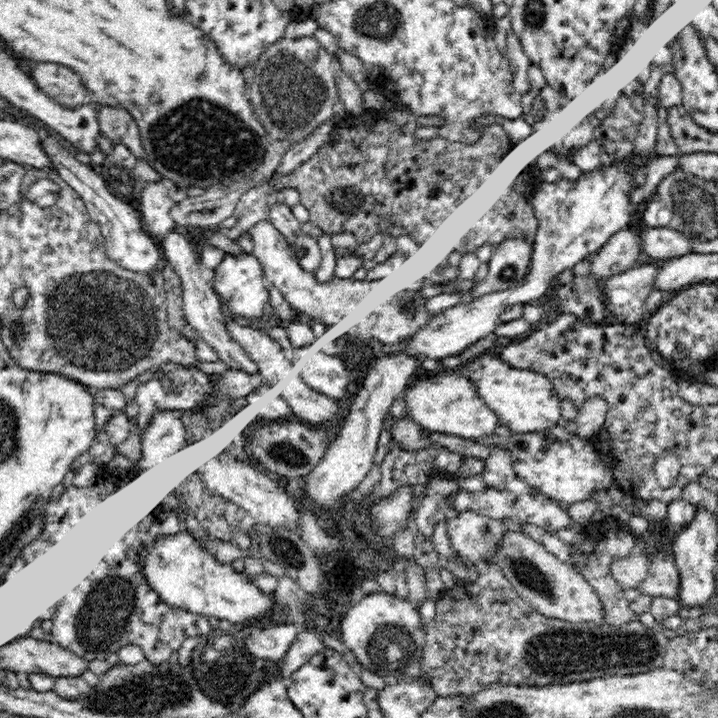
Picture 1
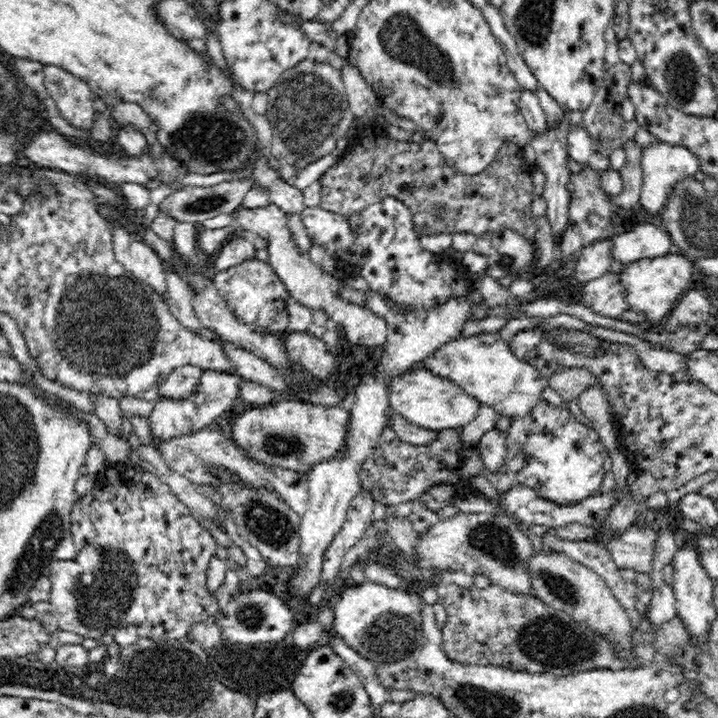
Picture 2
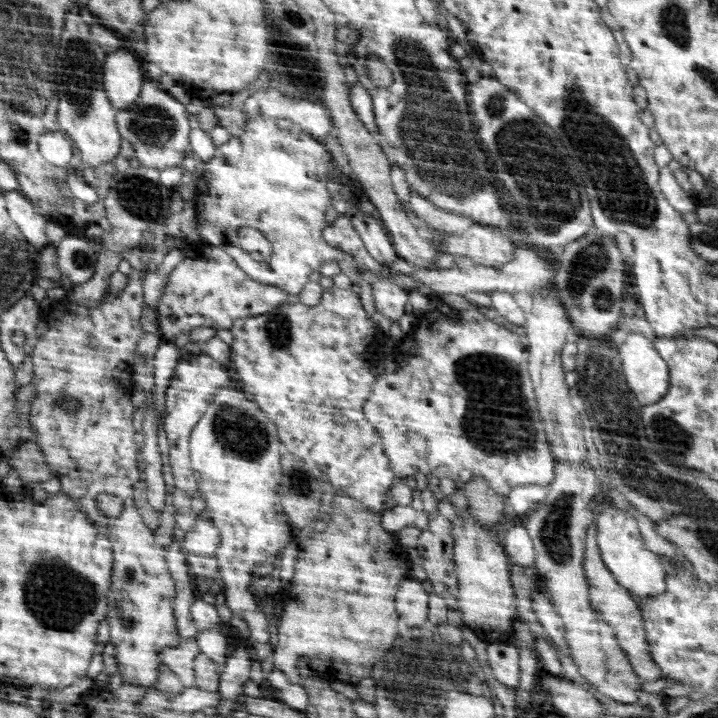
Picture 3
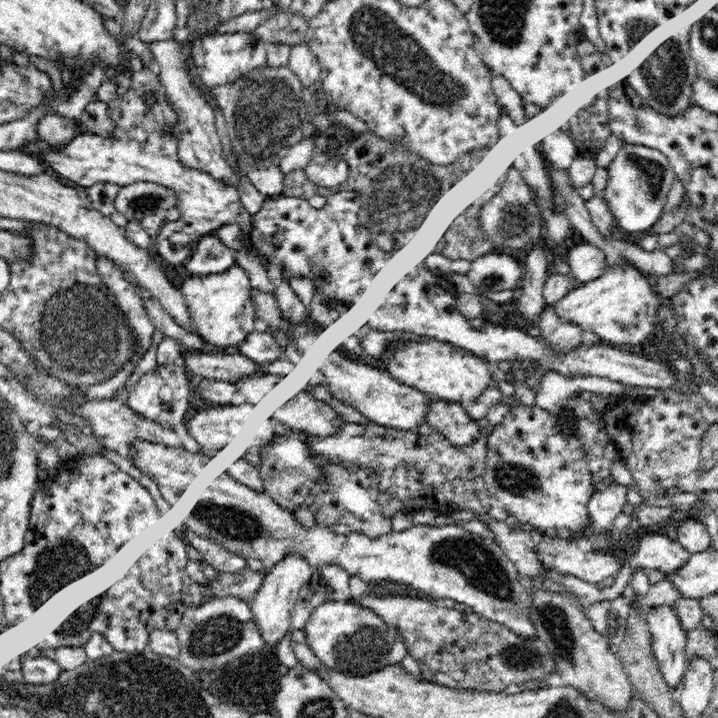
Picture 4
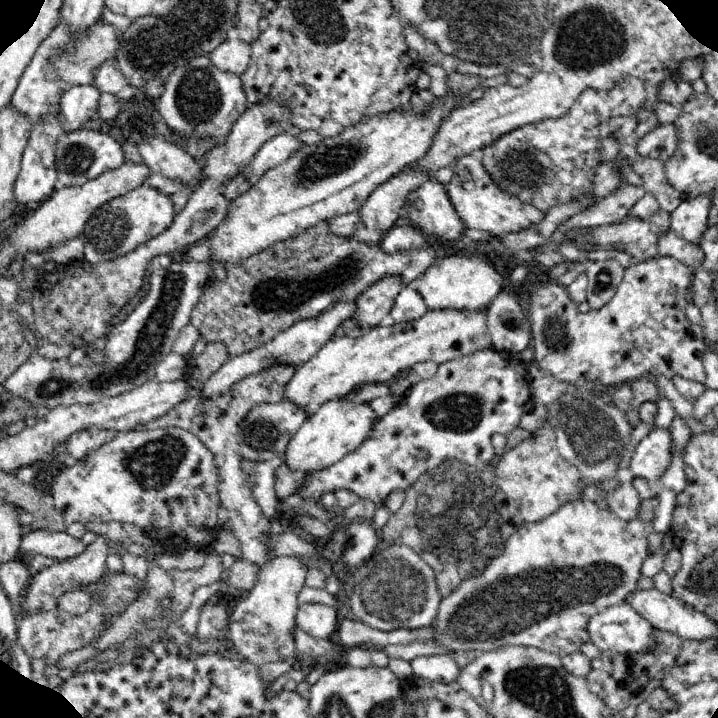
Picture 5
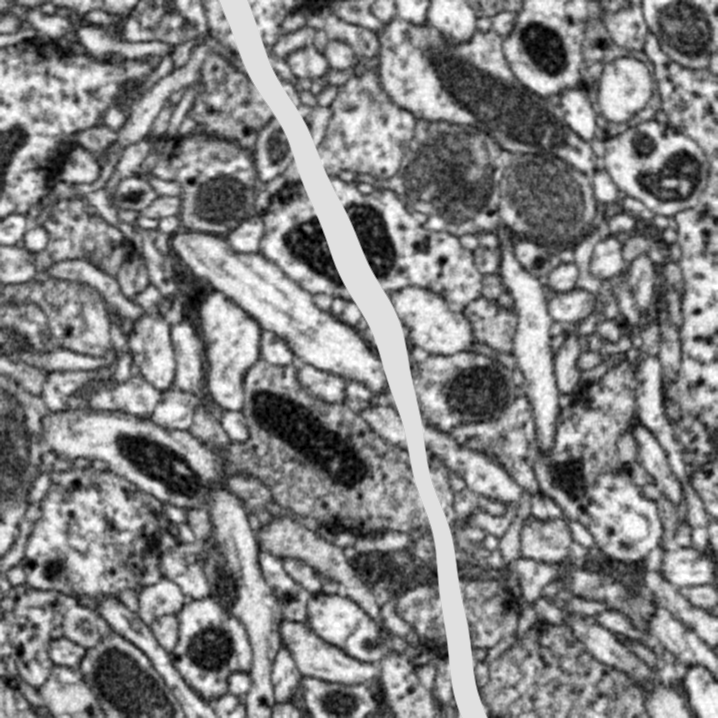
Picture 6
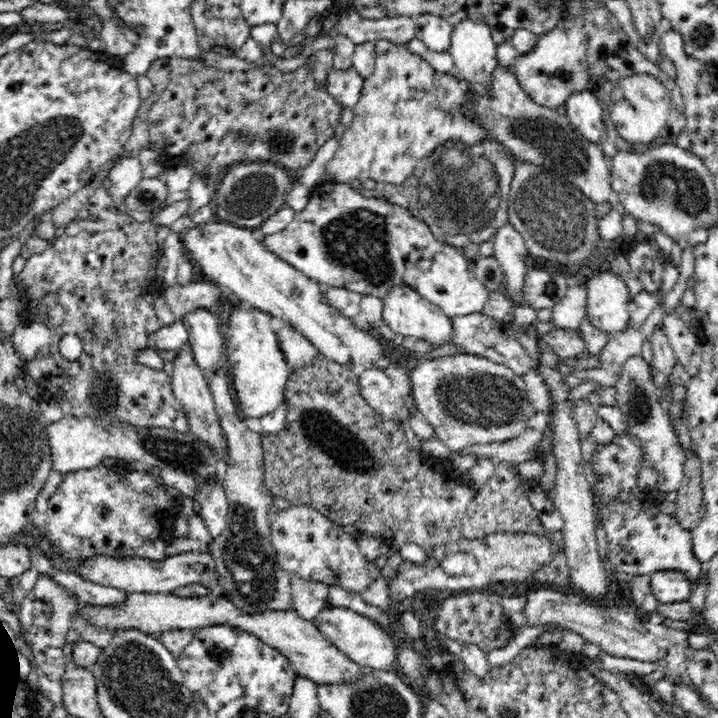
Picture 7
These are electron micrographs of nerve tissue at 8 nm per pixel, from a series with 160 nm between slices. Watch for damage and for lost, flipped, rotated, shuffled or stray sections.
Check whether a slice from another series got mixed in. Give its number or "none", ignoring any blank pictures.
3

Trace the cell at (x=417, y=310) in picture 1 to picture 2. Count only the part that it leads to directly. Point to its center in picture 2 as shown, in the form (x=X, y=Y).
(x=307, y=286)

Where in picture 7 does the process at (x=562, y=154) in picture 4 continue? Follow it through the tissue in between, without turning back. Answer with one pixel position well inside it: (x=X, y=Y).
(x=584, y=110)

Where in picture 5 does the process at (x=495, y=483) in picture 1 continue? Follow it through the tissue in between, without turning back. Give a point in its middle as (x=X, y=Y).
(x=263, y=432)

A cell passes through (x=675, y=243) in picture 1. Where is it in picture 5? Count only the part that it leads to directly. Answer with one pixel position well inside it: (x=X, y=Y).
(x=318, y=622)

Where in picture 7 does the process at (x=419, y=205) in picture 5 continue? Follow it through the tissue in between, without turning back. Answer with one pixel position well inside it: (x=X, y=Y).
(x=203, y=331)

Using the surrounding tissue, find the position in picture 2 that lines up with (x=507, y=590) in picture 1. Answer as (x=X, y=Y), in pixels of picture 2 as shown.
(x=508, y=580)

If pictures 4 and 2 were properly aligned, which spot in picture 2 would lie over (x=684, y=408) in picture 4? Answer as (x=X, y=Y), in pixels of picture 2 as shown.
(x=709, y=390)

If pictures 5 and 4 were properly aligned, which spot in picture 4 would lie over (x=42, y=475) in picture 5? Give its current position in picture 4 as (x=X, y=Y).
(x=604, y=573)

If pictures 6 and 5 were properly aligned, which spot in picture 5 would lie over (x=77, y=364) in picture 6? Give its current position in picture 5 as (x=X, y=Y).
(x=506, y=129)

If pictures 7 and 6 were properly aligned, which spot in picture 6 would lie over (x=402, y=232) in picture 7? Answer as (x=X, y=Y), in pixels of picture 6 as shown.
(x=395, y=215)

